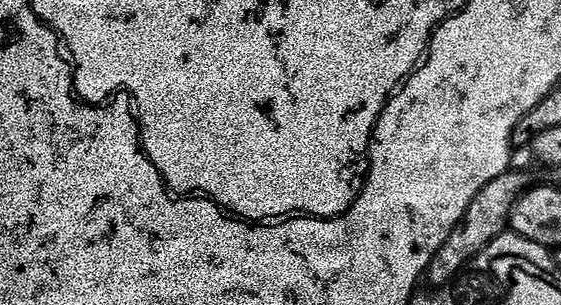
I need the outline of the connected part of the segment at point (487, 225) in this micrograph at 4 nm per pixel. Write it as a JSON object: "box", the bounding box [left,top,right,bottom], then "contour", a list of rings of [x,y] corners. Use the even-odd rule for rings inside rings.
{"box":[426,172,530,288],"contour":[[[515,172],[498,176],[498,180],[490,180],[490,184],[486,184],[486,188],[482,188],[482,192],[478,192],[478,196],[474,196],[466,216],[456,225],[454,232],[450,232],[446,244],[442,244],[442,248],[436,254],[436,259],[428,265],[426,271],[427,281],[432,281],[433,287],[436,288],[448,285],[495,238],[505,233],[509,229],[508,217],[512,211],[513,204],[523,196],[525,190],[529,189],[529,186],[530,181],[528,182],[527,176],[515,174]]]}

